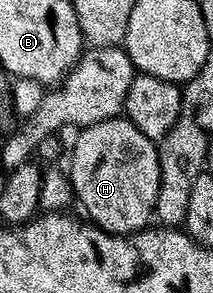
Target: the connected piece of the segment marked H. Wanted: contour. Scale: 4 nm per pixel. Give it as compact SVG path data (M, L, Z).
M126 118L92 124L79 129L77 136L76 145L70 148L70 188L88 211L87 219L104 232L143 232L153 219L158 198L157 141L146 138Z

